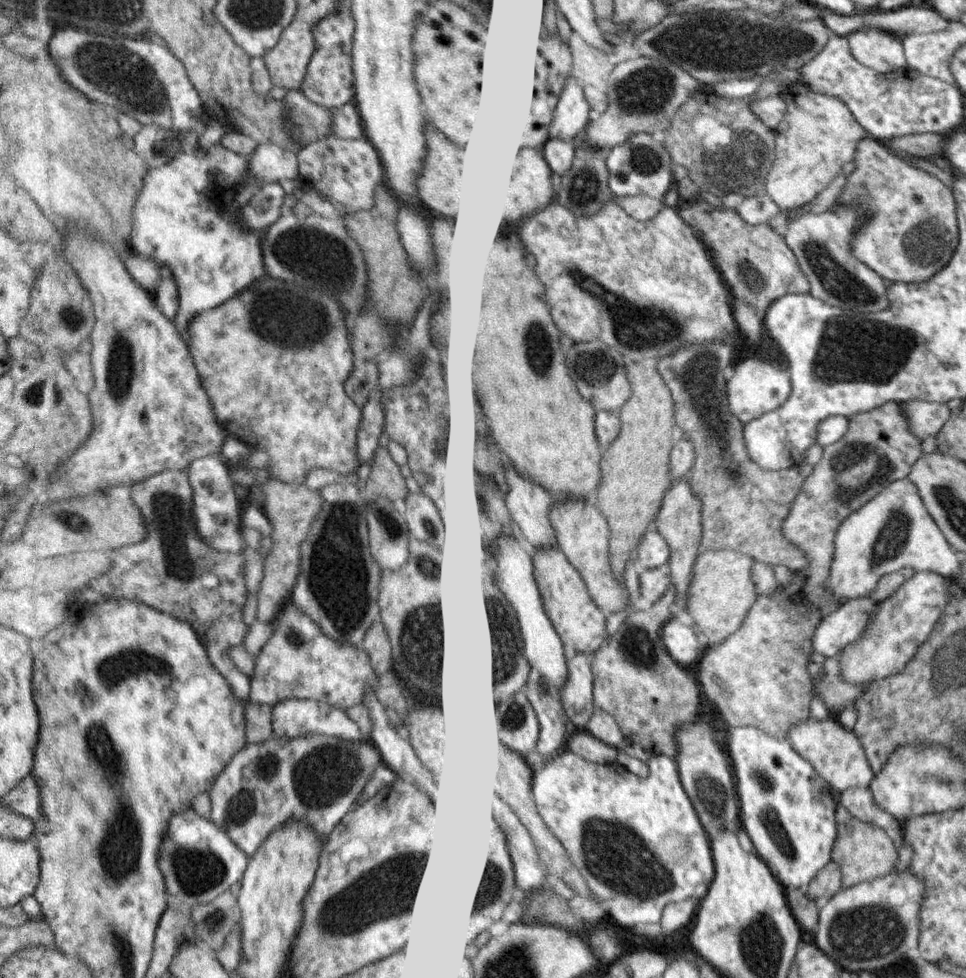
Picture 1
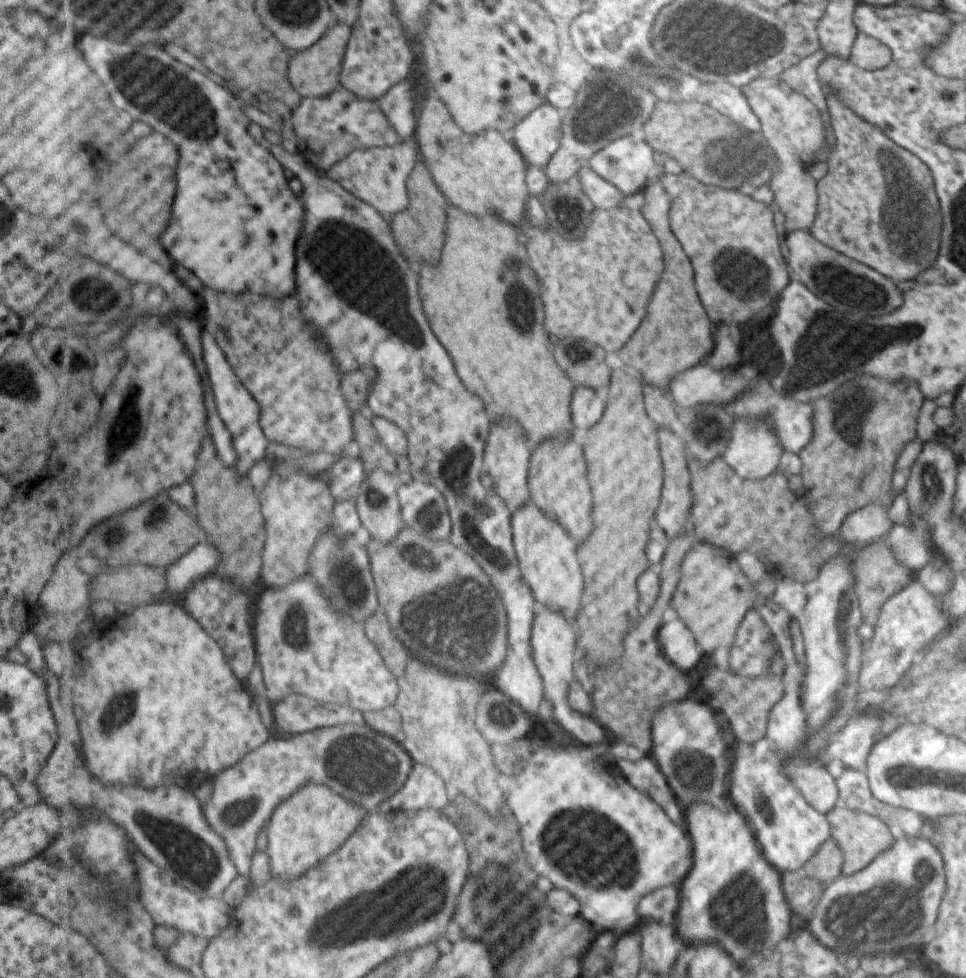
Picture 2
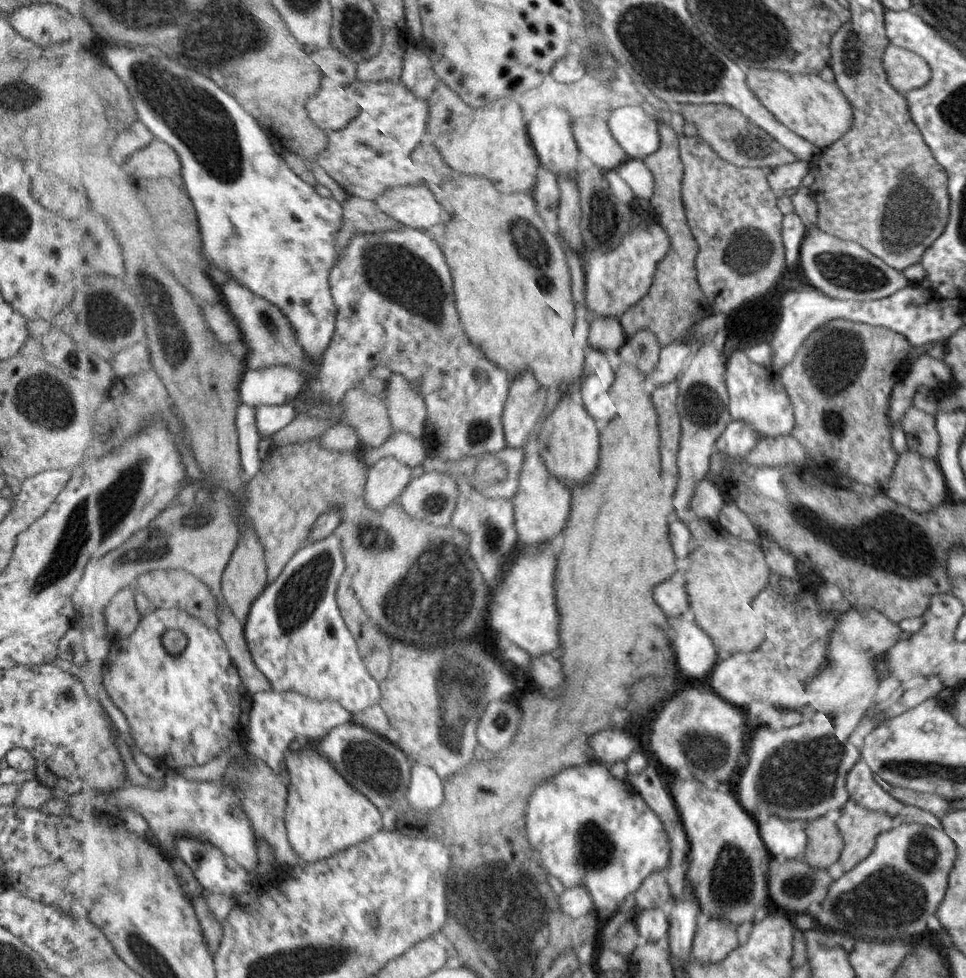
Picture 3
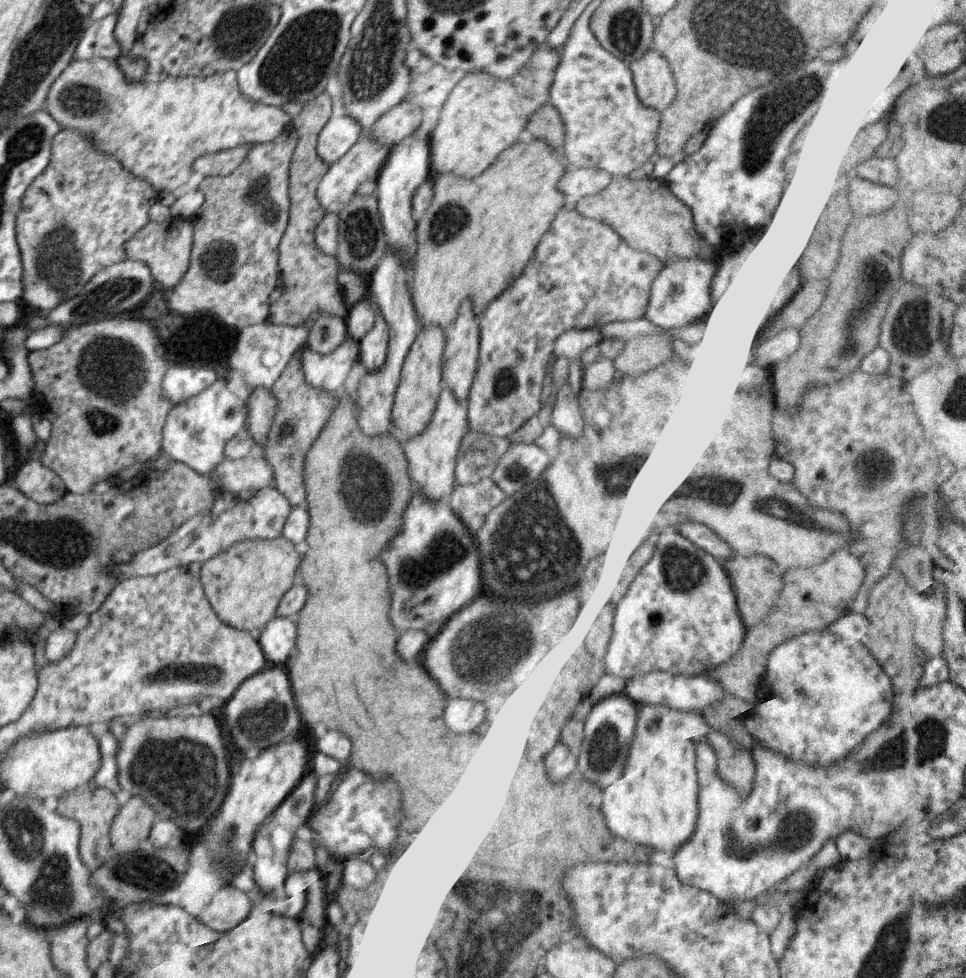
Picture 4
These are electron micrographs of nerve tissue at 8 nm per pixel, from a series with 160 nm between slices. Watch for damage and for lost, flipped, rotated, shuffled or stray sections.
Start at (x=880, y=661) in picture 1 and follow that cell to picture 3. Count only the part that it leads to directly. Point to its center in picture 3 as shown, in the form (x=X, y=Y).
(x=929, y=653)

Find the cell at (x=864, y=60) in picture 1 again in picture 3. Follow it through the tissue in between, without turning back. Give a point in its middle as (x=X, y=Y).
(x=906, y=72)

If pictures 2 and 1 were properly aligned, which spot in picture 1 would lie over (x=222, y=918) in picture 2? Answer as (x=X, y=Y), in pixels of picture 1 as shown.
(x=211, y=933)

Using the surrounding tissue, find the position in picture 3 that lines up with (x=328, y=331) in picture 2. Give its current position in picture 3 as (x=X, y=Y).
(x=361, y=338)

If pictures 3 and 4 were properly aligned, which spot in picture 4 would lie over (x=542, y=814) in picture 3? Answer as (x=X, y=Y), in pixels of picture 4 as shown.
(x=413, y=795)

